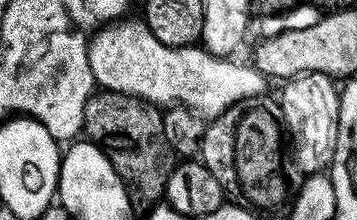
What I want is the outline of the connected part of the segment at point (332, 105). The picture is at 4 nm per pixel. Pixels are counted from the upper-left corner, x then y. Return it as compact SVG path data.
M307 72L288 80L281 91L280 118L291 140L291 159L301 173L315 175L333 166L335 145L339 137L339 105L341 97L338 84L332 75Z

